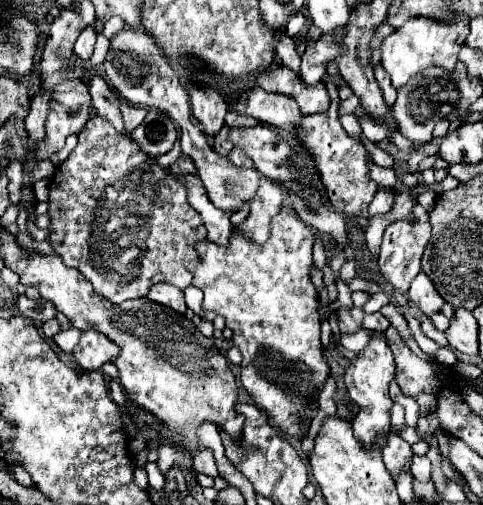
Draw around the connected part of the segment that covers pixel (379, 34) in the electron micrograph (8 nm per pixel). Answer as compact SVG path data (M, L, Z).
M383 23L383 25L379 25L377 27L377 31L375 31L375 35L373 35L373 39L371 39L371 65L373 67L377 67L379 65L379 45L381 45L381 41L387 37L387 35L391 35L393 33L393 27L389 27L387 23Z

